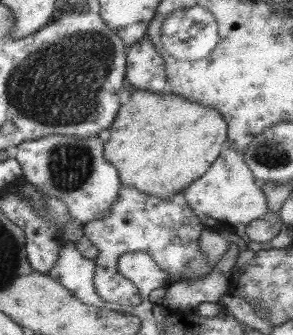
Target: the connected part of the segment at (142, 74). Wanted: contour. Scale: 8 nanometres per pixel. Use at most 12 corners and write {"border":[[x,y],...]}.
{"border":[[149,40],[130,45],[133,90],[171,93],[165,60]]}

